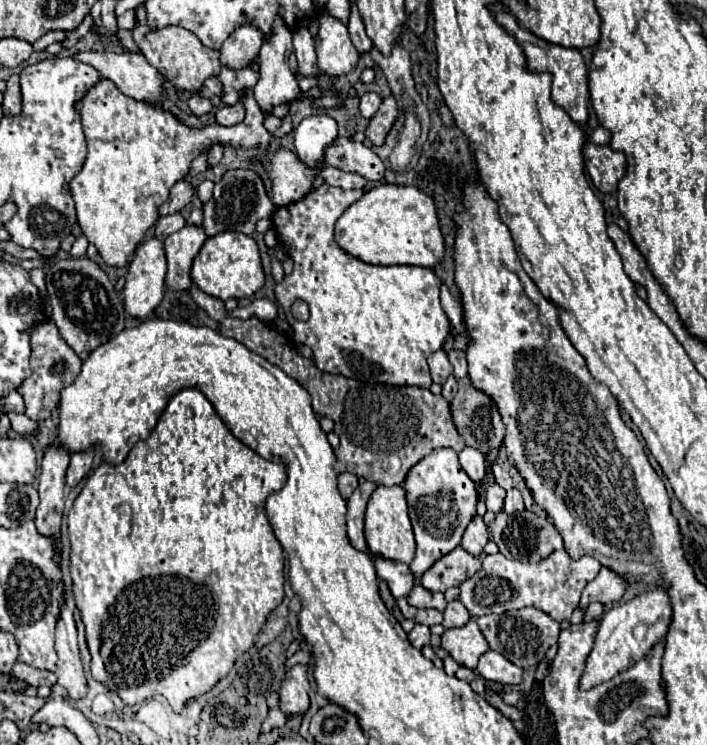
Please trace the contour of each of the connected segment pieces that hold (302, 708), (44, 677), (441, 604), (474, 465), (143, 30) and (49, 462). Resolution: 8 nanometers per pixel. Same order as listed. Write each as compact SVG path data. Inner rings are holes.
M295 665L287 671L287 677L281 683L279 689L279 709L287 717L301 715L309 709L309 679L307 679L307 667Z
M21 661L15 663L13 675L15 675L17 679L25 681L27 685L35 685L35 687L39 687L39 685L49 685L49 687L53 687L53 685L57 683L57 677L55 677L51 671L35 669L35 667L29 667L29 665L21 663Z
M417 583L409 595L409 605L413 607L421 607L421 609L437 609L443 611L447 607L447 601L443 597L443 593L431 593L425 587L421 587L421 583Z
M465 447L459 453L459 463L465 469L465 473L473 479L473 481L481 481L485 477L485 455L473 447Z
M145 5L137 7L137 27L133 33L133 39L141 47L141 53L147 57L147 61L163 75L167 77L177 89L181 91L199 91L205 83L205 79L219 75L221 63L219 63L219 51L205 47L197 35L183 27L165 27L165 29L149 29L145 23Z
M57 441L45 449L39 475L39 507L37 507L37 531L41 535L57 535L61 527L61 513L65 503L65 471L69 465L69 451Z

